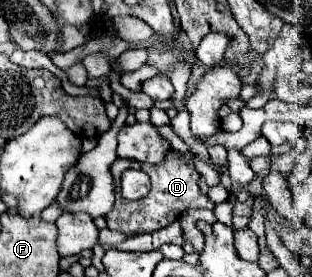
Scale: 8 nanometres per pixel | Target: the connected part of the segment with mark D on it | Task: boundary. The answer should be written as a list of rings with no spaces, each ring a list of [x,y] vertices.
[[[170,151],[162,165],[148,165],[148,163],[140,165],[140,169],[144,173],[148,173],[150,181],[152,181],[152,189],[150,189],[148,197],[144,197],[140,201],[126,201],[124,197],[120,197],[120,175],[124,169],[128,169],[128,159],[116,159],[112,165],[112,177],[114,177],[114,185],[116,185],[116,203],[114,203],[112,211],[106,215],[108,229],[114,229],[114,231],[120,231],[126,235],[138,235],[138,233],[150,233],[150,231],[162,229],[162,227],[174,223],[182,211],[192,209],[194,203],[198,201],[198,197],[202,195],[202,191],[198,187],[198,179],[200,179],[198,171],[178,151]]]

